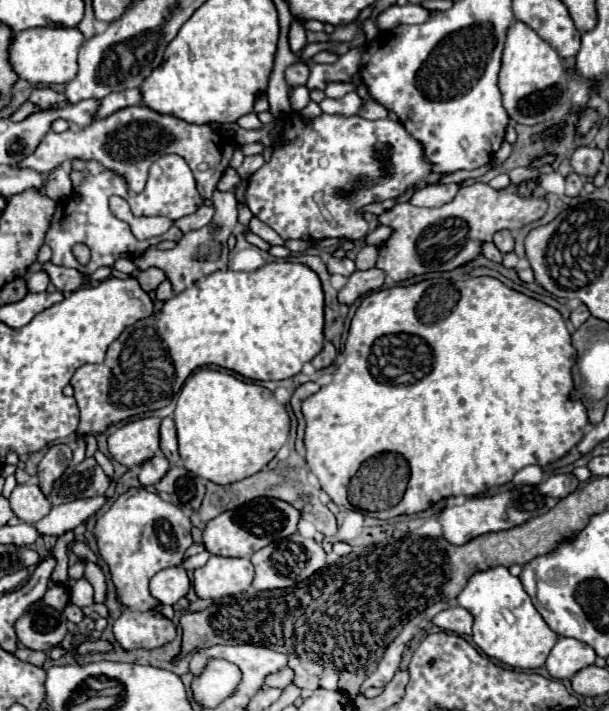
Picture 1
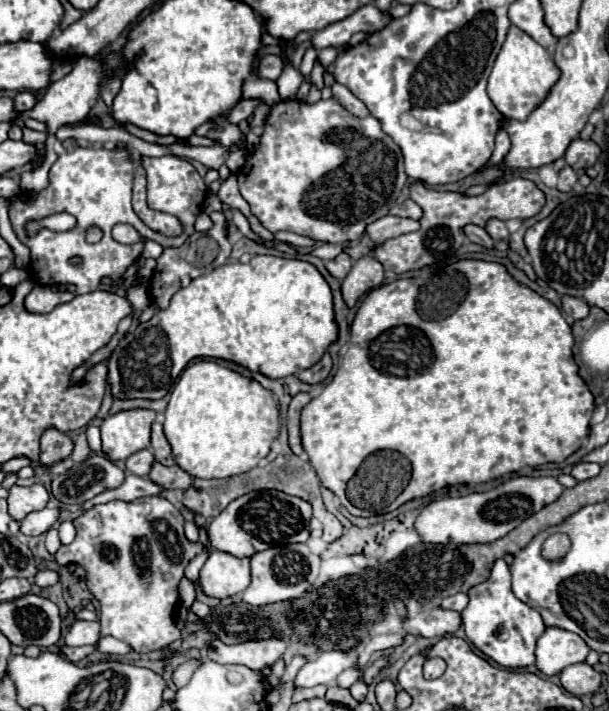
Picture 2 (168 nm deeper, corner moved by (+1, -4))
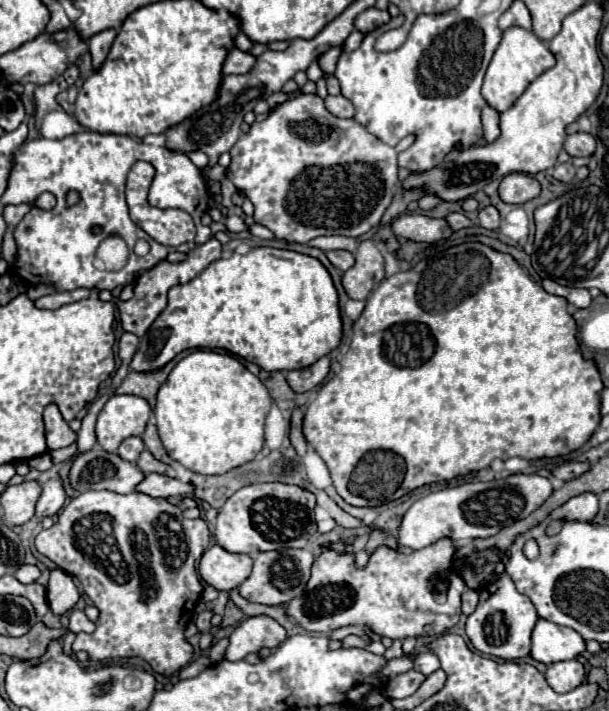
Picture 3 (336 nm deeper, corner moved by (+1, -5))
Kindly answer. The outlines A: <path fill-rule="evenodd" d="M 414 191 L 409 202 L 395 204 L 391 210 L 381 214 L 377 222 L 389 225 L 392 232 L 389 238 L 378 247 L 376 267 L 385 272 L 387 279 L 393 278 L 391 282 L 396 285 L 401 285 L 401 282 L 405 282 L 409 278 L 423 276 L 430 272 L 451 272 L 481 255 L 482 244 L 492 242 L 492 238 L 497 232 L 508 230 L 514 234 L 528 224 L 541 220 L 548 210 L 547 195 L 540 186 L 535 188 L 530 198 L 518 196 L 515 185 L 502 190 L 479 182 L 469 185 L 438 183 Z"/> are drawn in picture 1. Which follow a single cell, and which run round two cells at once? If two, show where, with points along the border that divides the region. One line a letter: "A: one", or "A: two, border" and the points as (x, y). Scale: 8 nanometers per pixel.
A: two, border (460, 185), (454, 196), (441, 205), (417, 206), (409, 203)

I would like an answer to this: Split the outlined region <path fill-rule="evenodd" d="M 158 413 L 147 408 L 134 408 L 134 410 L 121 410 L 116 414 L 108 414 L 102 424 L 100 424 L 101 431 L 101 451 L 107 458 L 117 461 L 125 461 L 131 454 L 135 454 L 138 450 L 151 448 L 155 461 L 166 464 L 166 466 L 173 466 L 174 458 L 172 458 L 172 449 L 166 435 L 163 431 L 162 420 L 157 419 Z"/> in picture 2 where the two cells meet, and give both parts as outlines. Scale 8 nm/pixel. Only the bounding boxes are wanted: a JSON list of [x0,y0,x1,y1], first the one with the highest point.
[[101,408,159,461],[151,419,174,466]]

